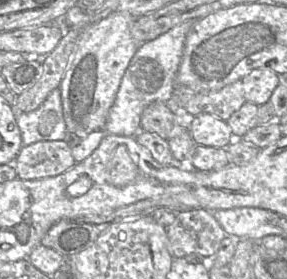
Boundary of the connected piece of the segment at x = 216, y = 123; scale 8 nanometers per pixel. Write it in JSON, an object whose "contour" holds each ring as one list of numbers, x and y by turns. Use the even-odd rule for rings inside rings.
{"contour":[[208,113,189,118,188,130,196,145,226,148,235,139,227,121]]}

